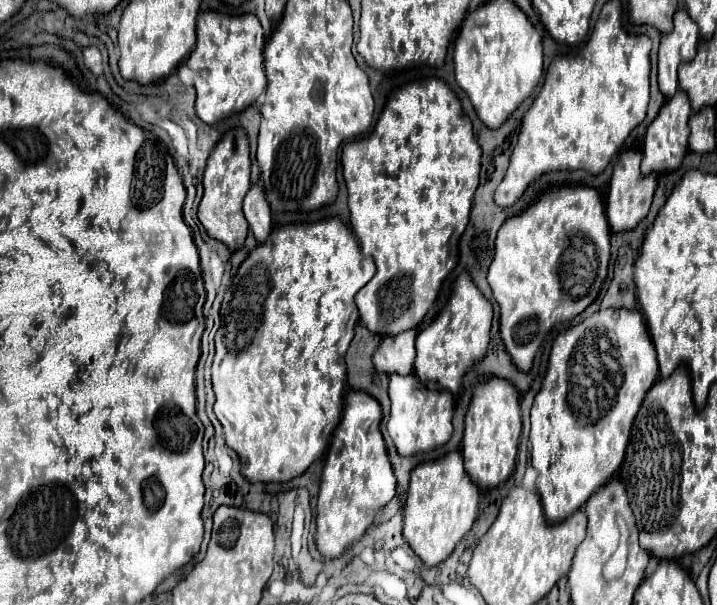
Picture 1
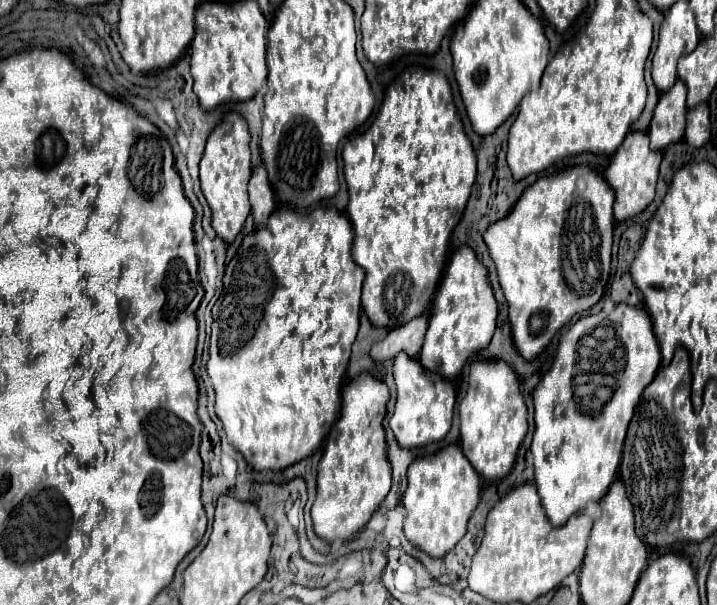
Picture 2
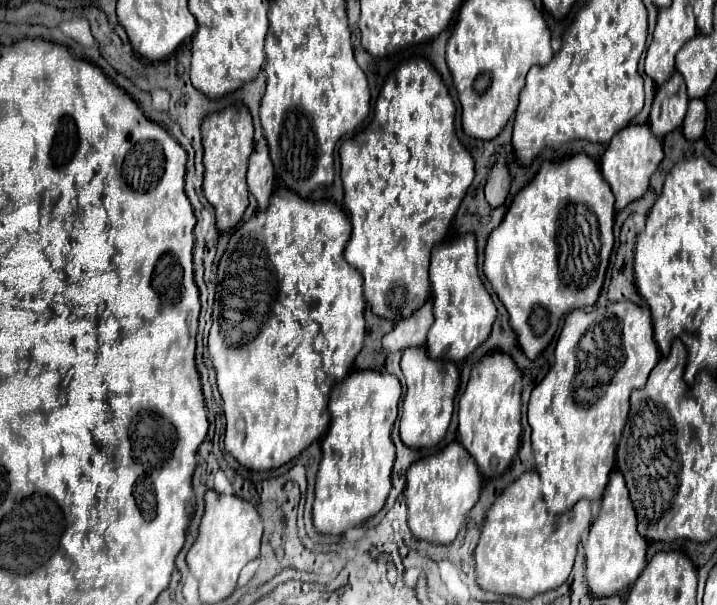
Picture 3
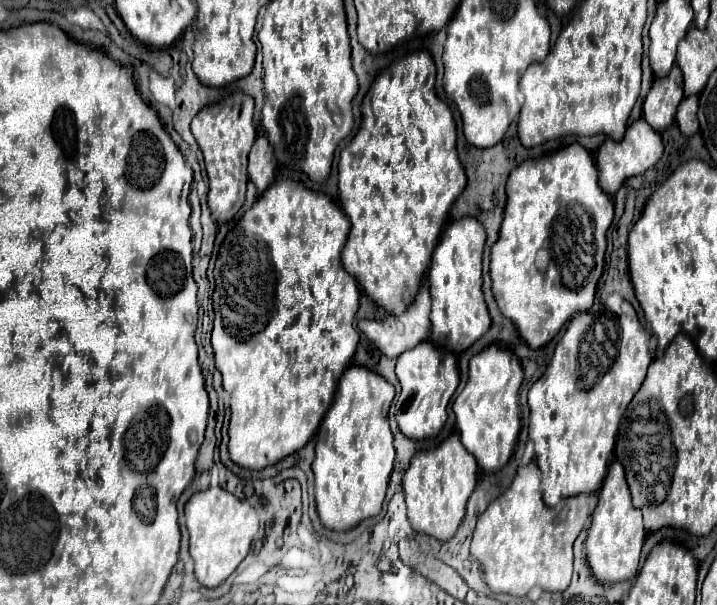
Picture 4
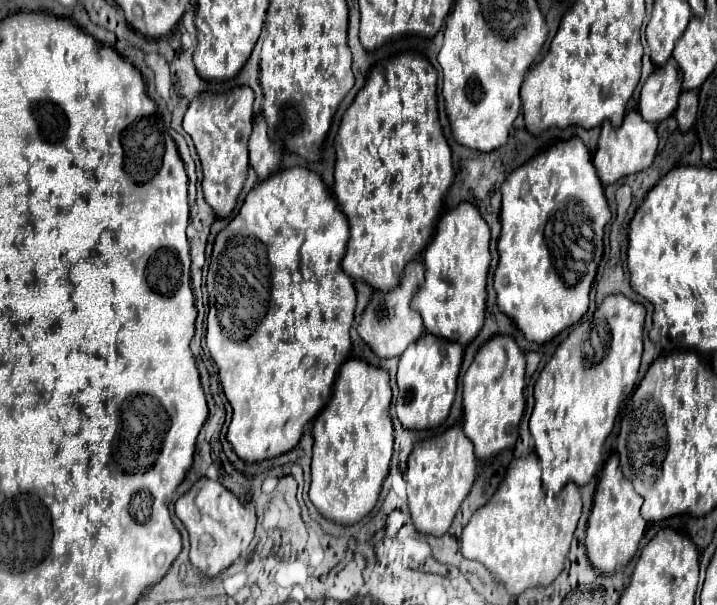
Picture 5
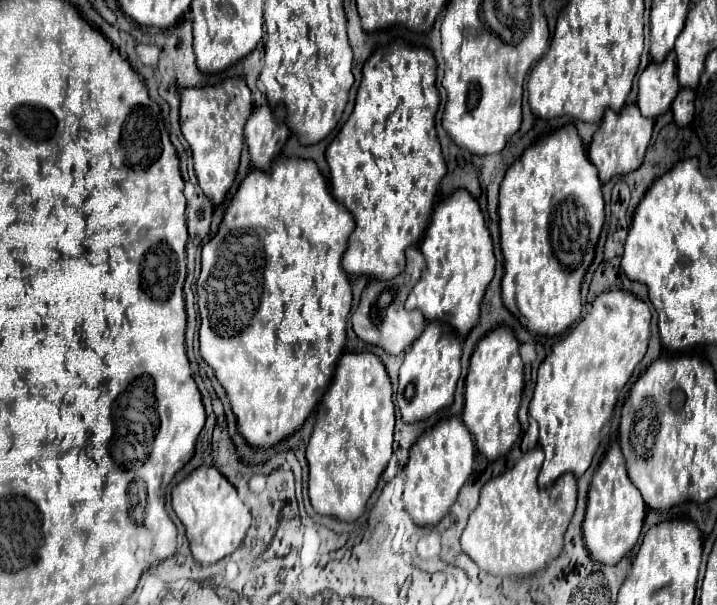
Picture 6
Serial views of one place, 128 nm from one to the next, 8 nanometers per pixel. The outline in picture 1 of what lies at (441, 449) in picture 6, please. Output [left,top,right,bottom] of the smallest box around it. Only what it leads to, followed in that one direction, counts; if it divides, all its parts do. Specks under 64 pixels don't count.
[404,450,480,566]

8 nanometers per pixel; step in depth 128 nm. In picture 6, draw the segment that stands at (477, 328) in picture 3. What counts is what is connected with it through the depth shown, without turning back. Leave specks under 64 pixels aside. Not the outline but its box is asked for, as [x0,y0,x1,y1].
[406,188,496,338]

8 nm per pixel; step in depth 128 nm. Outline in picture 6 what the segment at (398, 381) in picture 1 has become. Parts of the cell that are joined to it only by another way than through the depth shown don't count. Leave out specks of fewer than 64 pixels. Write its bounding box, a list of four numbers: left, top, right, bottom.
[396,322,462,422]

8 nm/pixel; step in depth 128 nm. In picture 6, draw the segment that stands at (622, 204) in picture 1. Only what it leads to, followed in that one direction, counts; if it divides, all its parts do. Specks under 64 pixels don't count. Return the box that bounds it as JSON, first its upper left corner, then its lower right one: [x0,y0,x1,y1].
[588,104,654,182]

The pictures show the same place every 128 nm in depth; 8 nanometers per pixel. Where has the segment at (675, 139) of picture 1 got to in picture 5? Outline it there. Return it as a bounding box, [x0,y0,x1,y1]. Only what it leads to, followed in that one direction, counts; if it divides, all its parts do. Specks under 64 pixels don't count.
[638,58,682,124]

